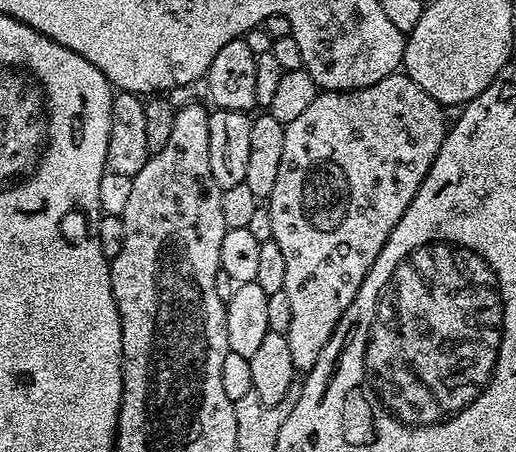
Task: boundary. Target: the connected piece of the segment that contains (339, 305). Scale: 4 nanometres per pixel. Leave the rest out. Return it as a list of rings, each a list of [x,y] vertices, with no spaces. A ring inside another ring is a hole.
[[[396,71],[390,73],[385,79],[377,83],[365,86],[364,89],[349,89],[346,91],[320,92],[309,108],[298,119],[293,119],[285,127],[285,148],[281,154],[281,168],[277,171],[277,183],[273,186],[269,198],[269,208],[273,219],[273,235],[271,240],[281,247],[281,255],[285,255],[285,283],[283,290],[289,295],[289,304],[293,310],[293,320],[289,323],[289,331],[286,333],[289,351],[293,354],[293,367],[297,371],[310,371],[317,363],[319,356],[329,343],[333,331],[339,320],[357,295],[363,280],[369,275],[369,269],[373,267],[375,260],[381,255],[381,249],[385,247],[387,240],[393,235],[395,228],[402,221],[407,208],[417,195],[429,167],[437,159],[441,151],[443,141],[449,132],[449,120],[445,114],[444,106],[440,105],[429,91],[425,91],[406,72]]]

